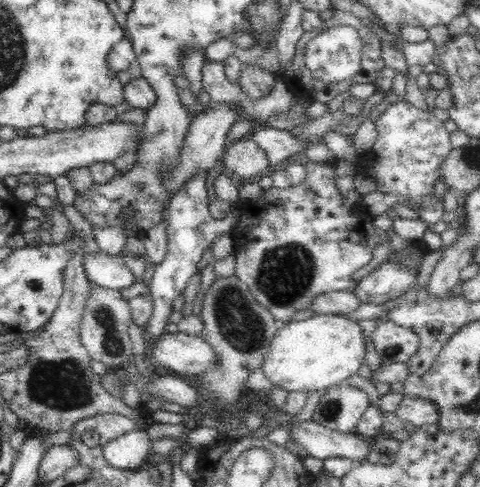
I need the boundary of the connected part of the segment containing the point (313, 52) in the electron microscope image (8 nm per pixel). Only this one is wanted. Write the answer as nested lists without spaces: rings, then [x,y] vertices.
[[[334,25],[314,35],[303,48],[304,64],[321,79],[343,79],[361,64],[362,43],[355,28]]]

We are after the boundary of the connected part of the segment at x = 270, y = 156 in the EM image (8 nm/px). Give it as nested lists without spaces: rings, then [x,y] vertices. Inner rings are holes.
[[[255,127],[246,136],[253,140],[262,150],[265,151],[267,161],[272,168],[276,168],[277,164],[294,154],[297,150],[308,147],[301,138],[292,138],[288,131],[278,130],[274,127]]]

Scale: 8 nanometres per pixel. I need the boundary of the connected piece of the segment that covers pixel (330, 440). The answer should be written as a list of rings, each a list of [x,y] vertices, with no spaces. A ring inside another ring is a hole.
[[[313,419],[291,428],[290,437],[309,453],[310,457],[324,461],[326,458],[346,458],[356,464],[367,463],[377,442],[372,437],[328,430]]]

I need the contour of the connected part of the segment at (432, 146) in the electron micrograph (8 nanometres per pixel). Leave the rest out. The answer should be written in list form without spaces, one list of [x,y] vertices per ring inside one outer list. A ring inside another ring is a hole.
[[[398,102],[398,104],[394,104],[394,106],[389,106],[386,112],[382,114],[378,119],[375,120],[375,126],[377,128],[377,134],[376,134],[376,140],[374,140],[373,148],[371,150],[368,150],[361,154],[362,159],[360,162],[362,162],[363,167],[367,169],[367,172],[365,172],[366,175],[368,175],[369,178],[372,178],[372,180],[375,182],[376,190],[378,192],[382,192],[382,194],[395,194],[396,196],[401,196],[402,198],[405,198],[406,200],[409,200],[412,204],[415,204],[413,206],[413,210],[415,210],[417,214],[417,219],[420,222],[424,222],[426,224],[427,228],[430,229],[430,226],[433,224],[436,224],[436,222],[440,222],[442,220],[442,216],[444,216],[444,212],[446,210],[444,209],[444,199],[436,197],[434,195],[434,184],[436,184],[436,180],[438,180],[438,170],[440,170],[440,164],[444,162],[448,158],[449,152],[453,149],[452,143],[450,143],[450,132],[446,129],[444,126],[444,121],[438,120],[430,110],[424,111],[420,110],[420,108],[416,108],[416,106],[412,106],[412,104],[408,102]]]

